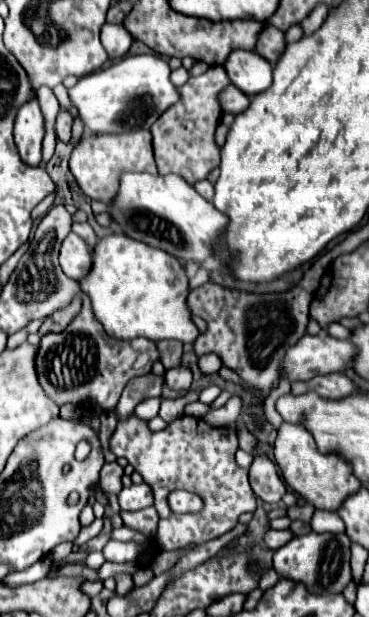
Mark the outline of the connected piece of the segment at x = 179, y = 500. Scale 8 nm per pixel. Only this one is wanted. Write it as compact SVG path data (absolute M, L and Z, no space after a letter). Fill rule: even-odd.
M176 490L170 494L170 508L178 514L186 514L186 512L198 512L202 508L202 500L196 494L184 492L184 490Z

